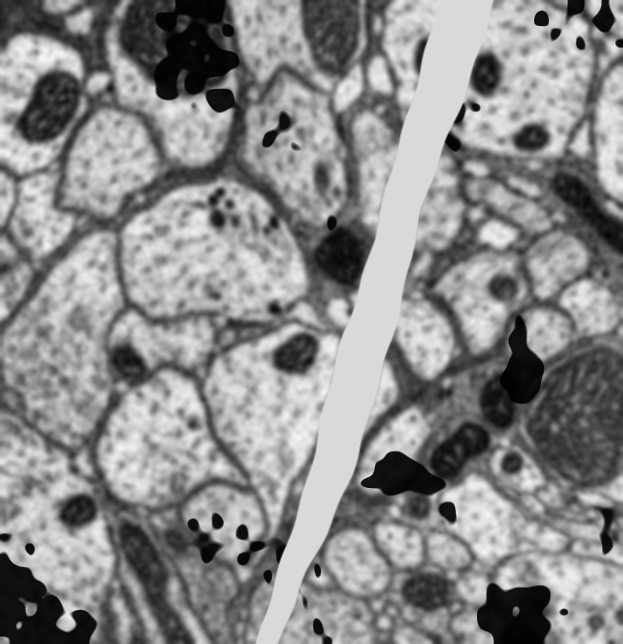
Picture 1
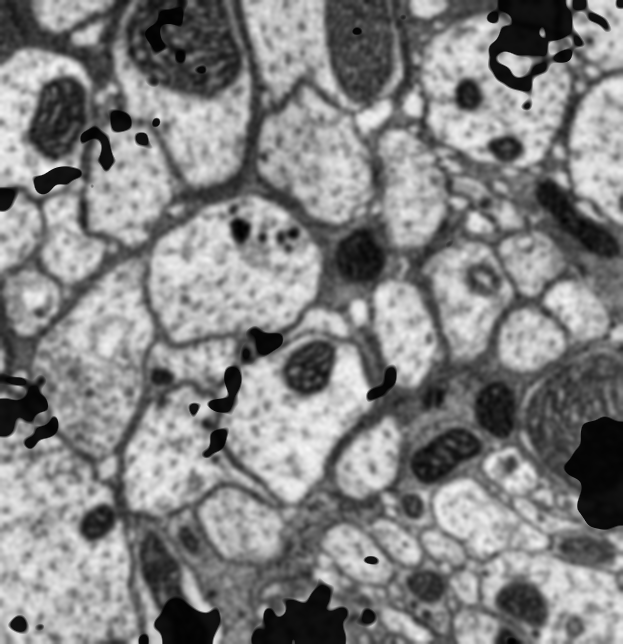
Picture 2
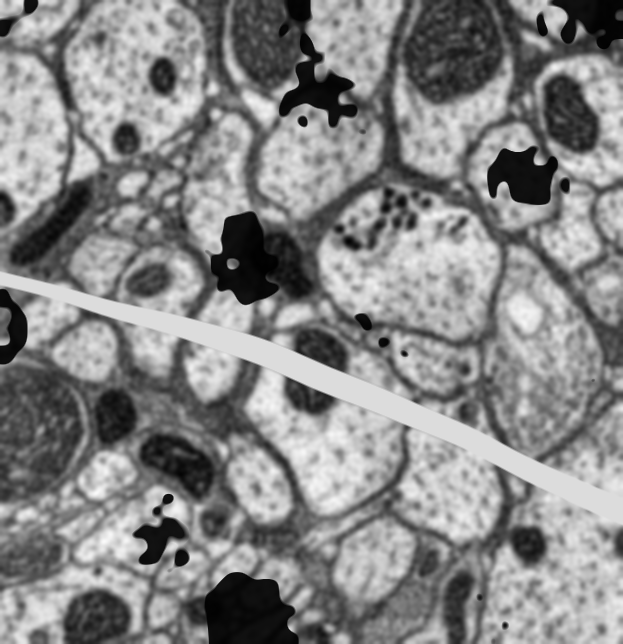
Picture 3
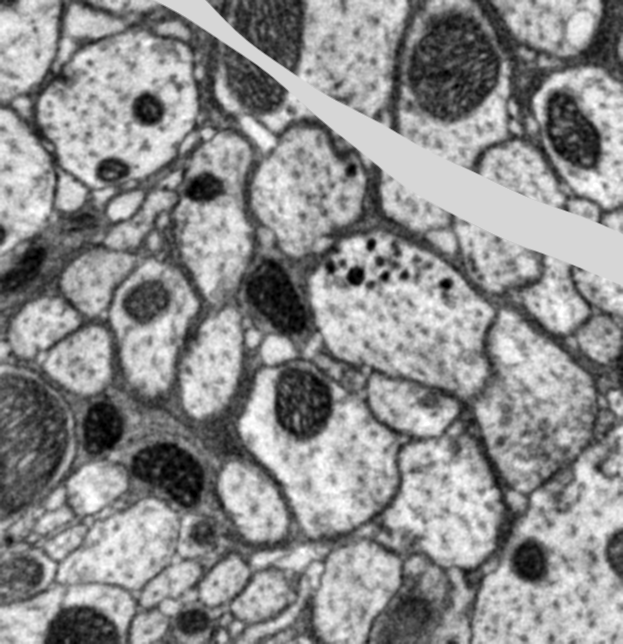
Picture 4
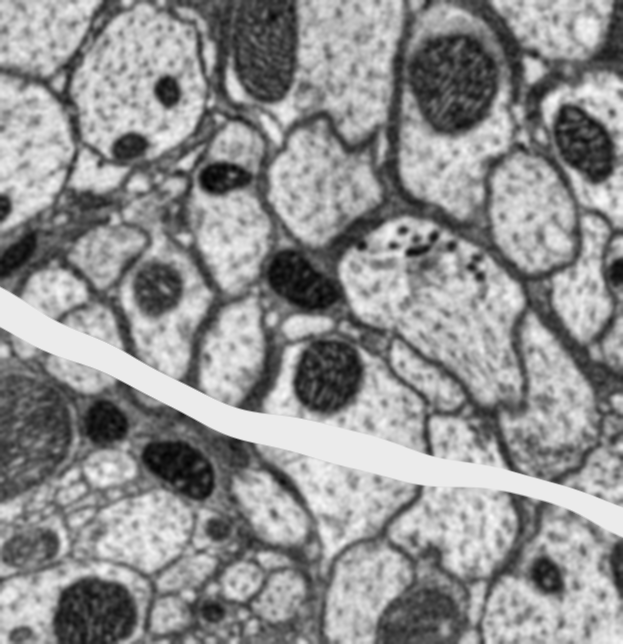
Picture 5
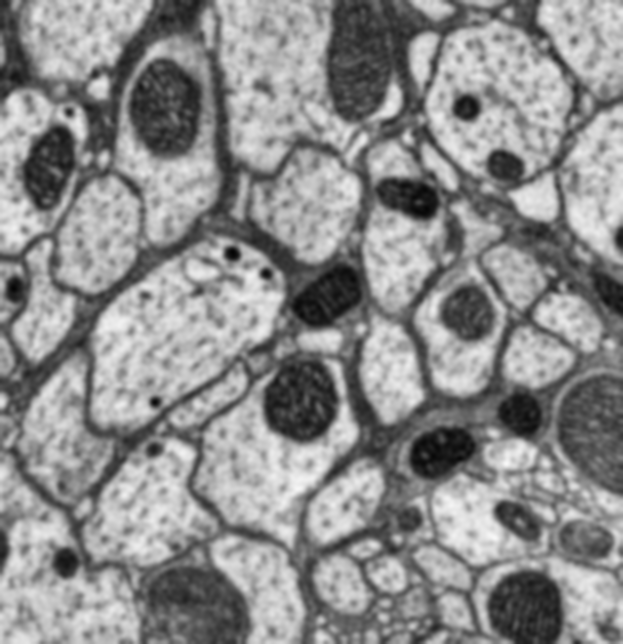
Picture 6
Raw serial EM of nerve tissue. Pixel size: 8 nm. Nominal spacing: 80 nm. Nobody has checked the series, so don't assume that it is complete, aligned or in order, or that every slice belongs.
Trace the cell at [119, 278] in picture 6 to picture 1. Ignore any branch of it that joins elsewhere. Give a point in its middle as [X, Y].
[109, 160]

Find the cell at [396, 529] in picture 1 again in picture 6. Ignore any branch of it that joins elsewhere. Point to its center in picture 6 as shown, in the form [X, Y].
[387, 576]

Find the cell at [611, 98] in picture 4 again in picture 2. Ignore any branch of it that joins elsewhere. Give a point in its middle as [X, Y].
[25, 132]

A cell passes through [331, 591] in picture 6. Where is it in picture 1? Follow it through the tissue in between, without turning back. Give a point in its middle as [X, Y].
[359, 571]

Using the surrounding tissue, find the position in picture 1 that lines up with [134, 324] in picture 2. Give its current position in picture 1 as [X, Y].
[98, 313]

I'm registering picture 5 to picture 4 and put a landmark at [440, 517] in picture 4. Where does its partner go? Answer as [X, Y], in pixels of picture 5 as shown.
[450, 511]

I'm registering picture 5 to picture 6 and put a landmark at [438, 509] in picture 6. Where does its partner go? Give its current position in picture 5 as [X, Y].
[185, 523]

